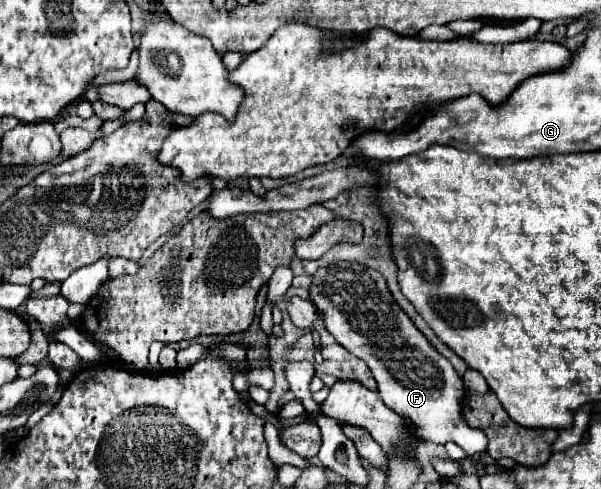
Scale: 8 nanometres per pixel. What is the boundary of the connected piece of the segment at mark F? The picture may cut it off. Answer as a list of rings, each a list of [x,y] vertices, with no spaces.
[[[340,261],[312,275],[310,297],[318,311],[324,313],[324,323],[336,341],[372,369],[380,399],[404,417],[418,437],[438,445],[454,441],[468,457],[488,449],[484,431],[468,427],[460,419],[460,403],[464,397],[462,377],[394,301],[382,273],[362,263]]]

